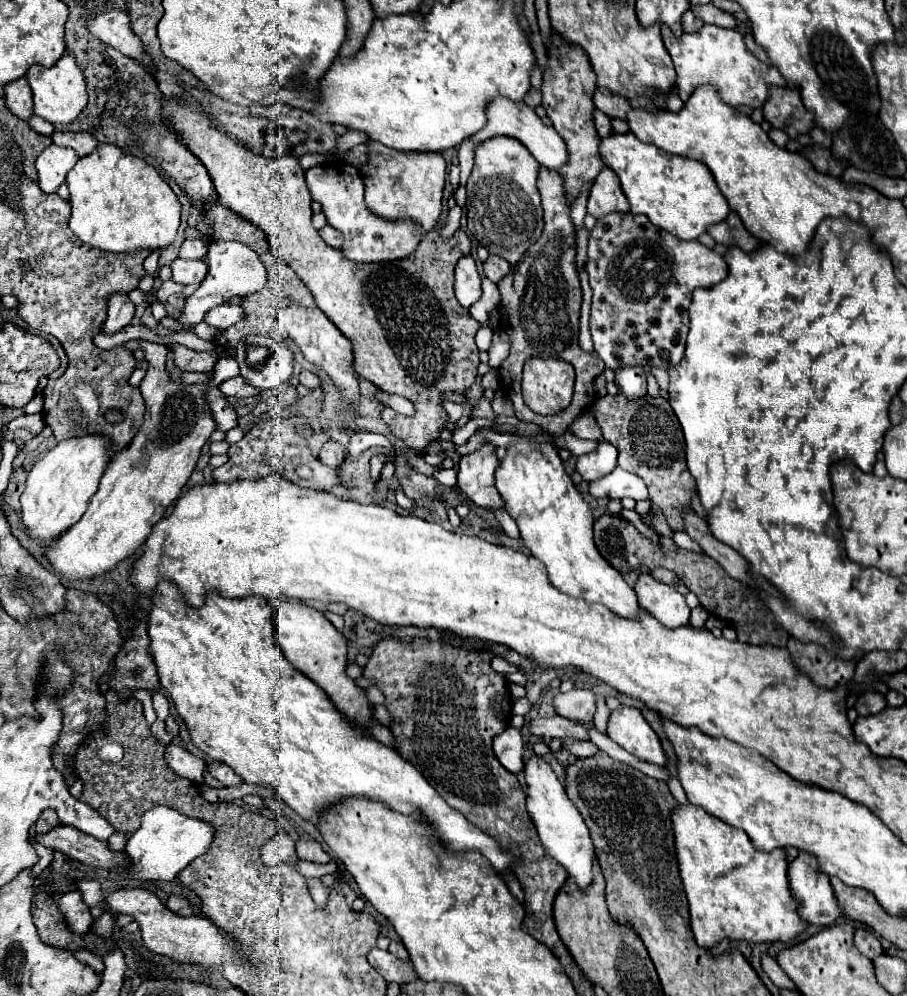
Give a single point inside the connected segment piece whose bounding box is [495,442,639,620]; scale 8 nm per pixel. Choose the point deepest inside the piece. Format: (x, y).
(555, 523)

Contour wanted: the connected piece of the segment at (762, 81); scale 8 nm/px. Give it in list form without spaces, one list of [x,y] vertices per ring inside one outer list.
[[[705,24],[695,34],[683,34],[681,38],[675,38],[669,34],[669,28],[661,28],[665,48],[669,50],[675,70],[677,70],[677,88],[679,98],[685,102],[691,92],[701,84],[715,84],[721,88],[723,102],[731,106],[751,106],[761,108],[769,96],[769,86],[785,86],[783,76],[777,68],[757,60],[743,42],[743,36],[737,30],[725,30],[719,26]]]

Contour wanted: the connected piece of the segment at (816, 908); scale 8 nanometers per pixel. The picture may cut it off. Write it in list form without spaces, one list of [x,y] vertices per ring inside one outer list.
[[[799,852],[789,866],[789,882],[793,896],[799,900],[801,918],[817,926],[829,926],[837,918],[843,918],[829,876],[821,872],[815,856]]]

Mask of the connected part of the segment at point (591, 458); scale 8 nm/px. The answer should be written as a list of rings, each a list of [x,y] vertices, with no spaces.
[[[601,442],[597,446],[597,450],[583,454],[577,460],[577,472],[587,482],[607,476],[609,472],[613,472],[615,466],[617,466],[617,448],[609,442]]]

